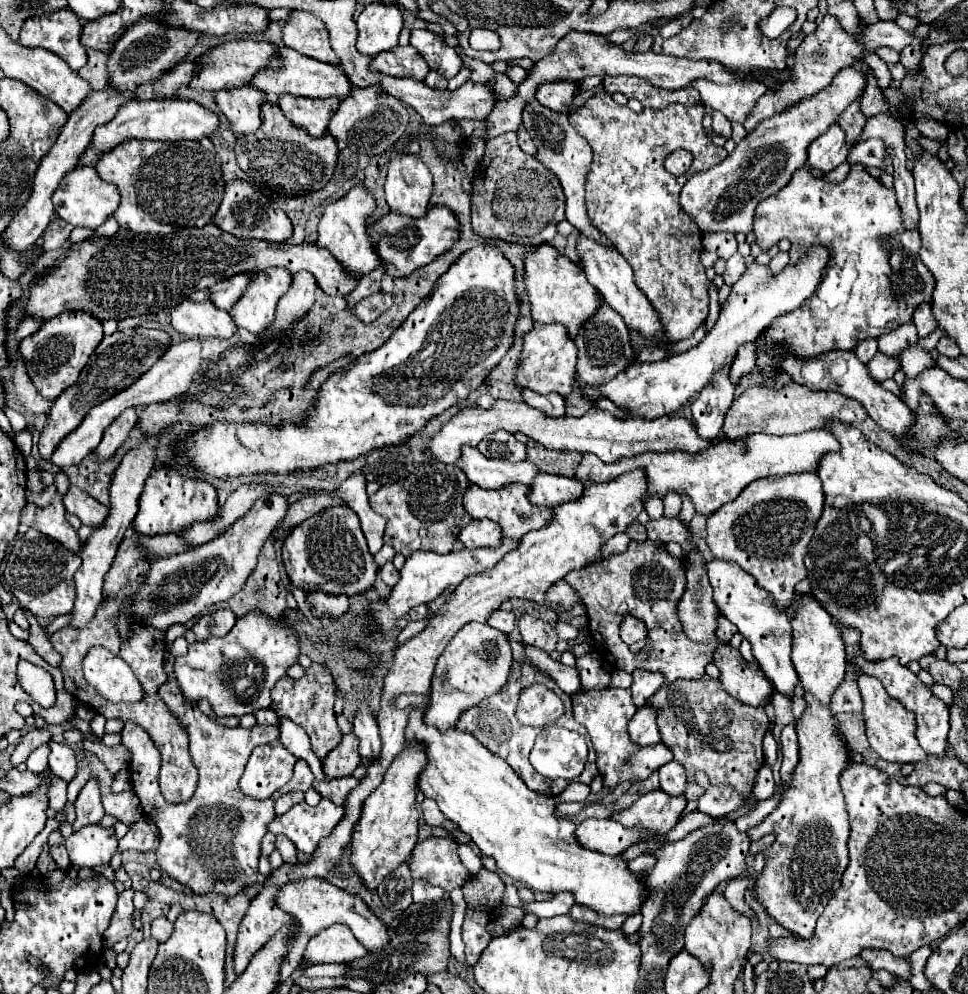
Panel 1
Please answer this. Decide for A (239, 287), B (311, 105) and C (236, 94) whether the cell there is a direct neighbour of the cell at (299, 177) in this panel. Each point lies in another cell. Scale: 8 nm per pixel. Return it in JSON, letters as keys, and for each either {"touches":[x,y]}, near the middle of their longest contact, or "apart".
{"A":"apart","B":{"touches":[296,124]},"C":{"touches":[261,121]}}

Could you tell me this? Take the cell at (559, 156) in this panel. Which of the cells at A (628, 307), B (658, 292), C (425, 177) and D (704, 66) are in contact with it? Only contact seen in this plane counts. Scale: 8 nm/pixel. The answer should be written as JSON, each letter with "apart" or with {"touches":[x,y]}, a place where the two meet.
{"A":{"touches":[595,239]},"B":{"touches":[586,180]},"C":"apart","D":{"touches":[524,110]}}

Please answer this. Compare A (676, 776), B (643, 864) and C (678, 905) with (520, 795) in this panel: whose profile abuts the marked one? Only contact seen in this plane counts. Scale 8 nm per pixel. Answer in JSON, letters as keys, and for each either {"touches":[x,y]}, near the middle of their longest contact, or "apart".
{"A":"apart","B":{"touches":[631,869]},"C":{"touches":[648,896]}}

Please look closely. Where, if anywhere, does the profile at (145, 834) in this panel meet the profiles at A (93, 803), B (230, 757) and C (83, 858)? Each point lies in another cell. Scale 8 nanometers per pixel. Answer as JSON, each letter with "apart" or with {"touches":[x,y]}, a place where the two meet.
{"A":"apart","B":{"touches":[157,831]},"C":{"touches":[115,853]}}

